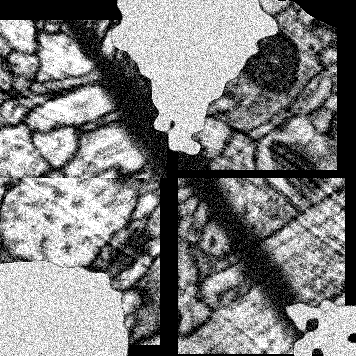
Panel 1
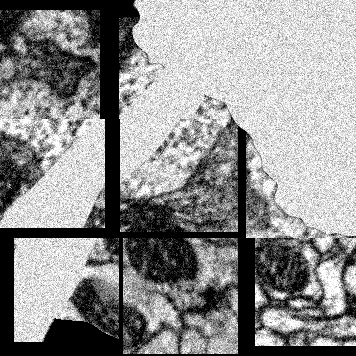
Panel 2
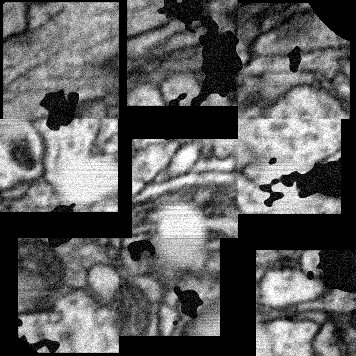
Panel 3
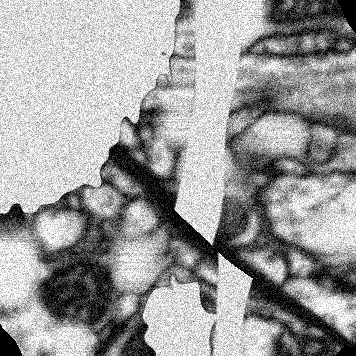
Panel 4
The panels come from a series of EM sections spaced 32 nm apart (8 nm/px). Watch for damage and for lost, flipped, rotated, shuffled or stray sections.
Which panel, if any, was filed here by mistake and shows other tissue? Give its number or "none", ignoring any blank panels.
2

